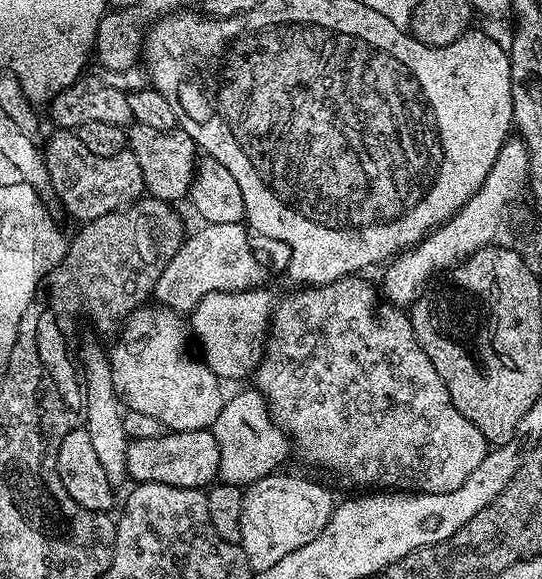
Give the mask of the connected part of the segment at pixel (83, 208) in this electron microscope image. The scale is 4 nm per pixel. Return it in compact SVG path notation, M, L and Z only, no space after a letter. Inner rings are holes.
M58 128L53 132L55 134L47 140L46 146L44 142L50 190L62 201L71 219L75 219L77 214L104 216L143 197L146 189L144 176L140 172L140 163L130 149L121 150L116 156L96 156L84 148L74 130Z

